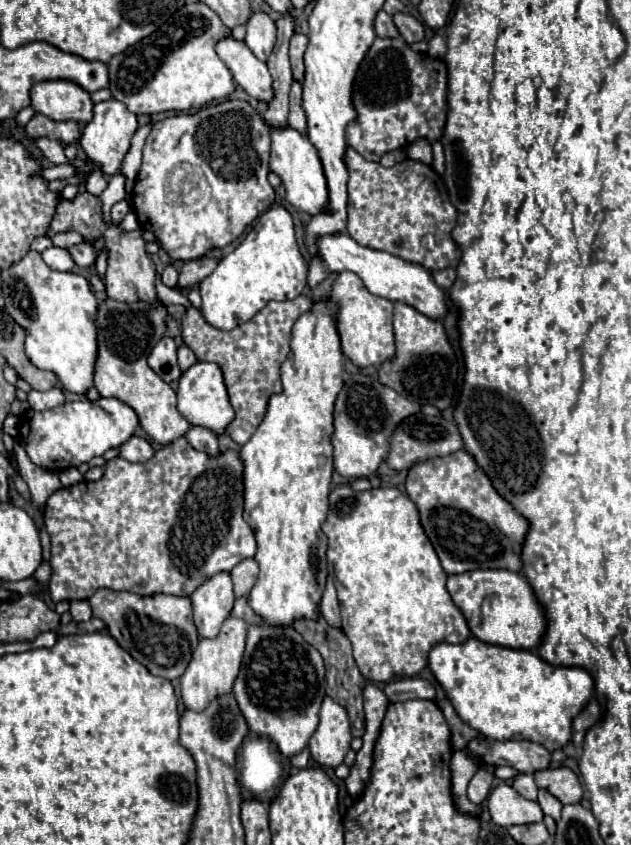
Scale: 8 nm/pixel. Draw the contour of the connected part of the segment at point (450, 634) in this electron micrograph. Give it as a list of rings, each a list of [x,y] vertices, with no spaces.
[[[344,485],[344,487],[336,487],[330,493],[330,509],[328,509],[328,517],[322,523],[322,531],[328,537],[328,565],[330,565],[330,573],[332,573],[332,581],[336,585],[338,591],[338,601],[340,601],[340,615],[342,615],[342,629],[346,633],[346,637],[352,643],[352,651],[354,651],[354,659],[356,665],[360,669],[360,673],[374,683],[388,683],[392,677],[412,677],[418,671],[422,671],[428,665],[428,653],[430,649],[440,643],[440,641],[448,641],[448,643],[464,643],[470,637],[470,629],[466,625],[464,615],[460,613],[460,609],[452,603],[448,591],[446,591],[446,573],[440,567],[438,555],[432,547],[432,543],[428,541],[428,537],[424,535],[424,529],[420,525],[420,517],[418,517],[418,509],[416,505],[398,489],[394,487],[380,487],[380,489],[370,489],[370,491],[354,491],[352,487]]]

